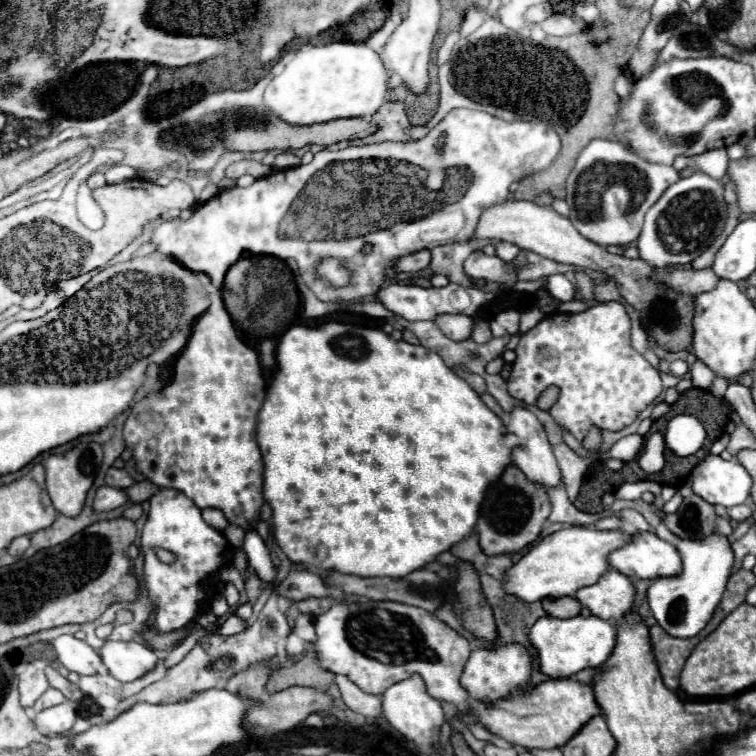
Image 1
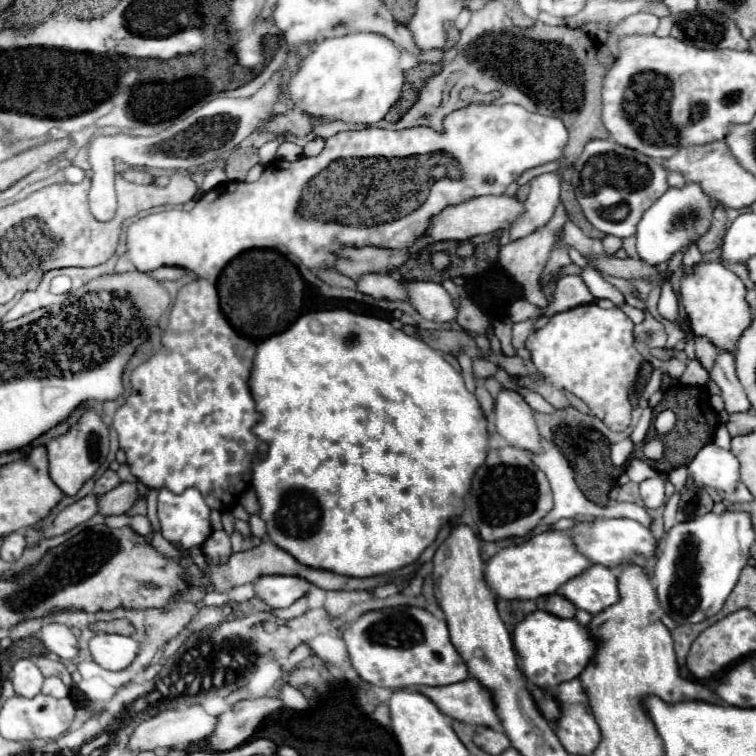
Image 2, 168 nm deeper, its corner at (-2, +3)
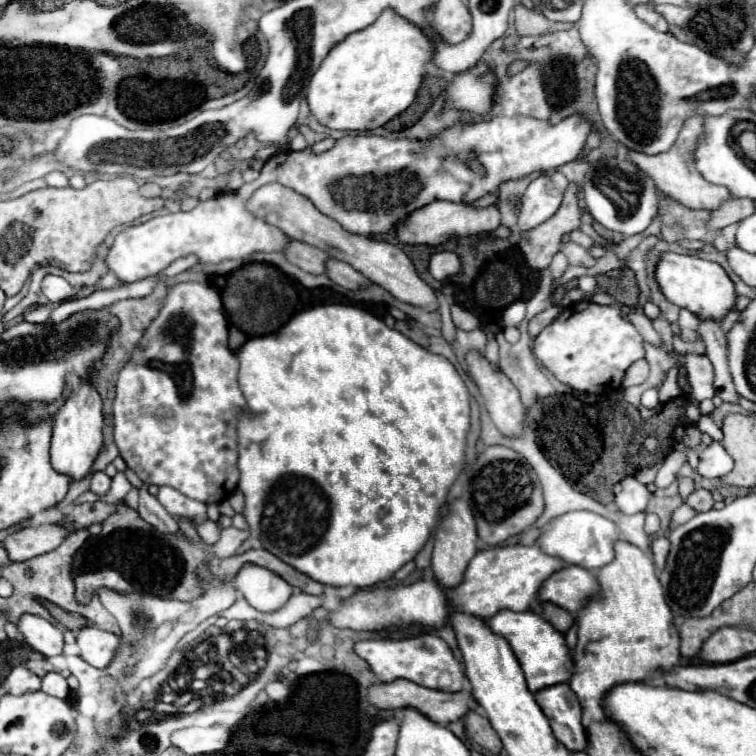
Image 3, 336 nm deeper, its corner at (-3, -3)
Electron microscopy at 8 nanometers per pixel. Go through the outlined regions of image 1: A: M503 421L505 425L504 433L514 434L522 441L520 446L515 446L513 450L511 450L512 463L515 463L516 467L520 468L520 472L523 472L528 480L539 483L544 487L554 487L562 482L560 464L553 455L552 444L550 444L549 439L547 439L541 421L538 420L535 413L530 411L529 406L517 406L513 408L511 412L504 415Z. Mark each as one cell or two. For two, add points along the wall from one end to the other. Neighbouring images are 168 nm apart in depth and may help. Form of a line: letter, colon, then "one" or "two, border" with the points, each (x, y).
A: one

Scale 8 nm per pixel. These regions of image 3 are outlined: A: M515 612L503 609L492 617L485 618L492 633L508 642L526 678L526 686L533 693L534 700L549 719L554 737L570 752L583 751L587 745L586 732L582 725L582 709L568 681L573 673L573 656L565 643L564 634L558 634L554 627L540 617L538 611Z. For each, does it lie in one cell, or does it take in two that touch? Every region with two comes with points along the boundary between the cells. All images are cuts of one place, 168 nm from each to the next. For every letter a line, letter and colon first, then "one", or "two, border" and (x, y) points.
A: two, border (567, 681), (540, 688), (533, 694)

